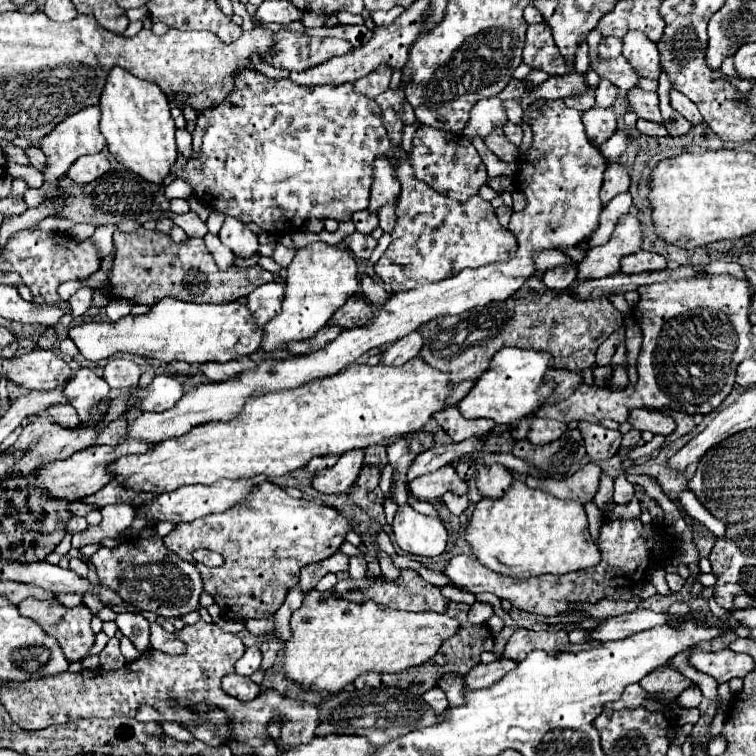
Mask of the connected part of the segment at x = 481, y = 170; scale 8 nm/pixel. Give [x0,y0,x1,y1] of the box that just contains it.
[408,126,488,202]

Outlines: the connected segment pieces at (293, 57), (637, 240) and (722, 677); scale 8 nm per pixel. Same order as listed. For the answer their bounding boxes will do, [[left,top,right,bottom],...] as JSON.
[[266,32,352,72],[578,214,642,280],[690,648,754,684]]

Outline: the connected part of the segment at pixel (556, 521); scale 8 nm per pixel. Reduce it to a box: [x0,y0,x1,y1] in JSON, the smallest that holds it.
[466,480,600,578]

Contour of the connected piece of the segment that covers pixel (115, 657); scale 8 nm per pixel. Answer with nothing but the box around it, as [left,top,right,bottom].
[100,638,126,670]

